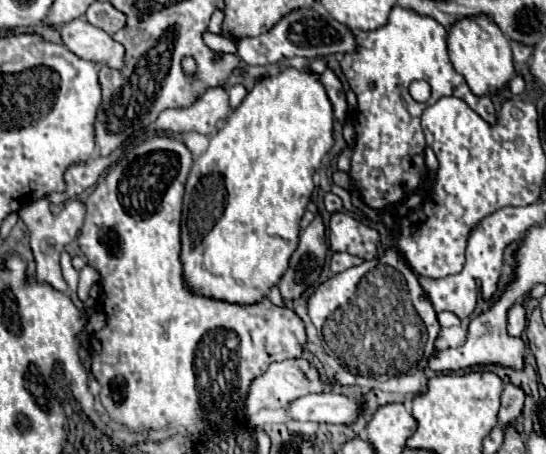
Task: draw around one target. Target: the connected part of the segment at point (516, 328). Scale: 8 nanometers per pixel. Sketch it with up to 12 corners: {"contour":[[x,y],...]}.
{"contour":[[517,302],[509,310],[507,332],[521,336],[525,330],[525,308]]}

